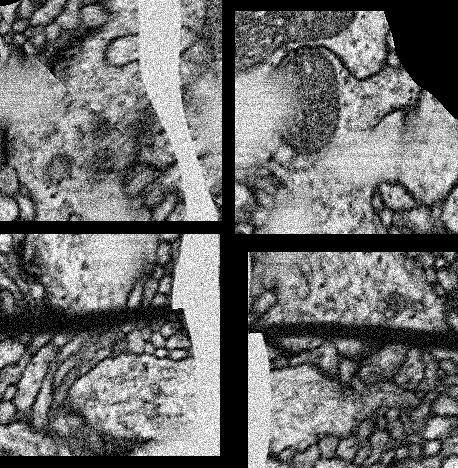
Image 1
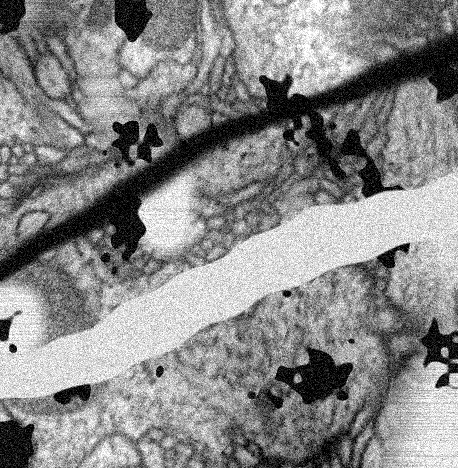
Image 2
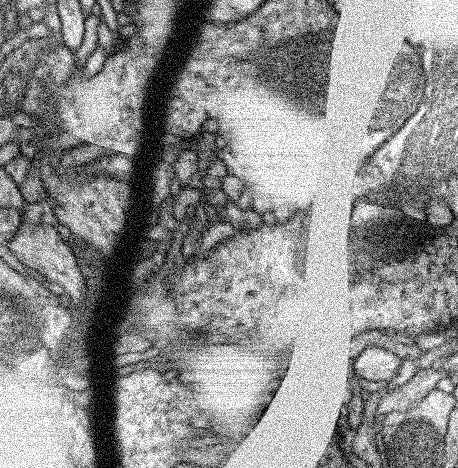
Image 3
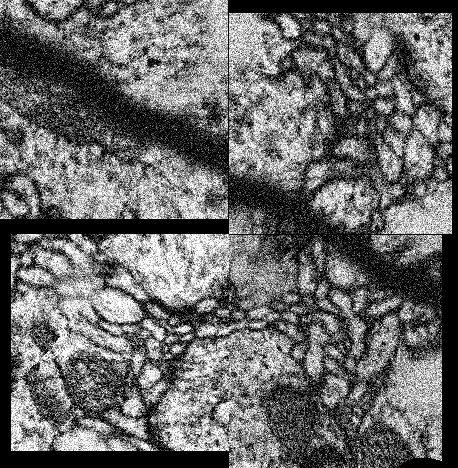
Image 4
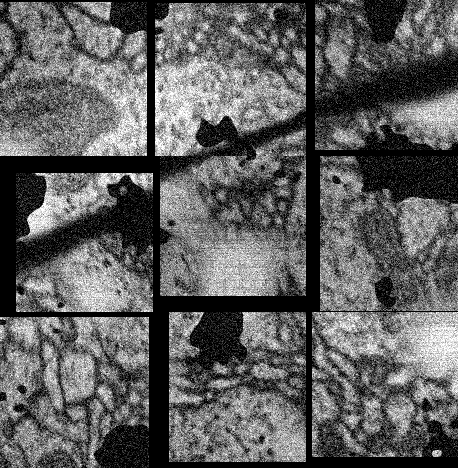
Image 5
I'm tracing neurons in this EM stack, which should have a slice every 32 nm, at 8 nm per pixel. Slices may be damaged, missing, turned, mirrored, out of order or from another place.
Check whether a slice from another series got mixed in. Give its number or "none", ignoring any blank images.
none

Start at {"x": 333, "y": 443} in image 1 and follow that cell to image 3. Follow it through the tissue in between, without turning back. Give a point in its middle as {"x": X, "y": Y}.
{"x": 34, "y": 191}

